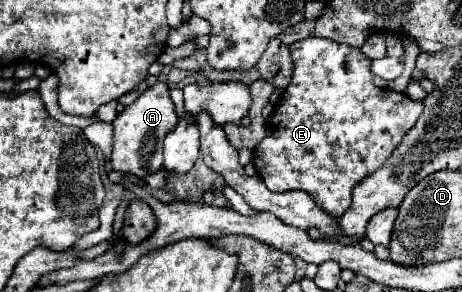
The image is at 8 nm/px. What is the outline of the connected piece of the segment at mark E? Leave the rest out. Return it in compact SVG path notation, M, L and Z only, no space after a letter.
M308 37L292 43L290 53L294 59L294 73L284 89L284 95L266 121L266 137L258 149L254 149L254 167L270 191L302 189L310 193L324 211L334 217L342 217L342 213L350 207L352 187L386 163L402 135L420 117L422 103L404 93L376 87L374 73L370 69L372 61L364 57L360 49L322 37Z

